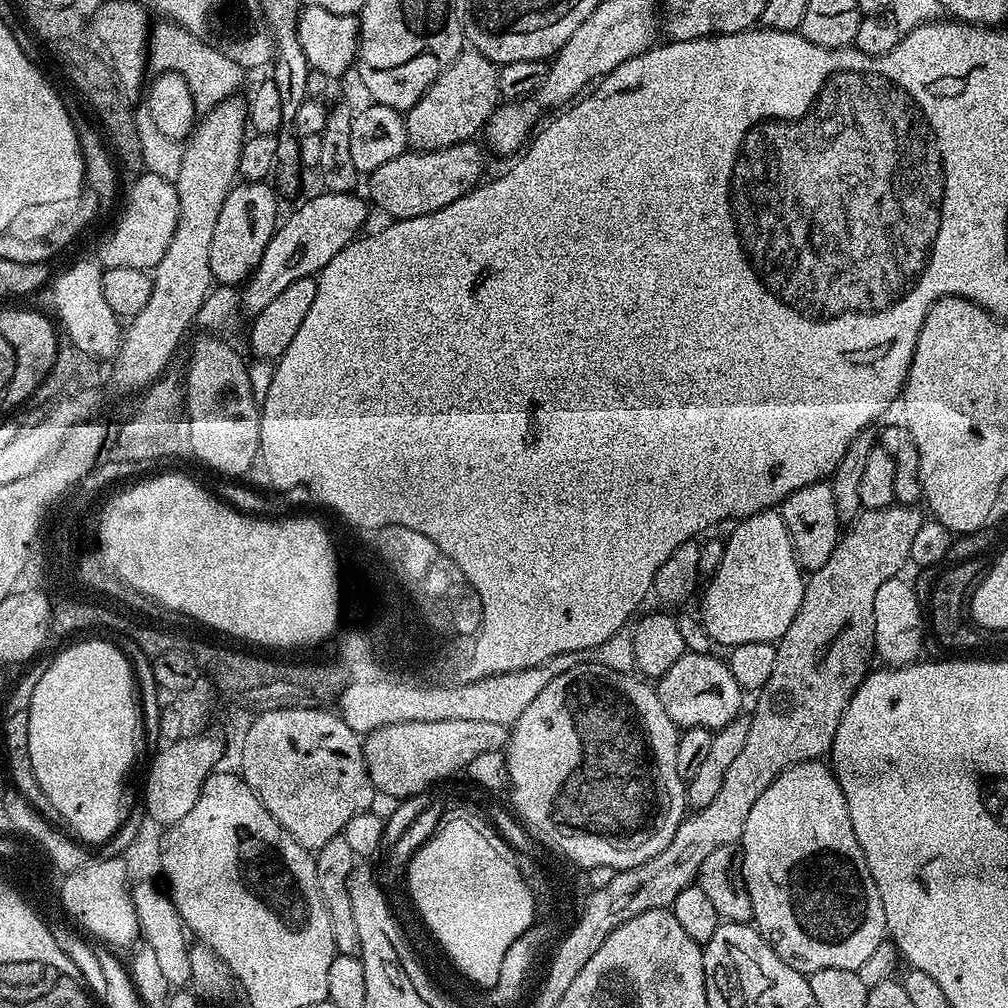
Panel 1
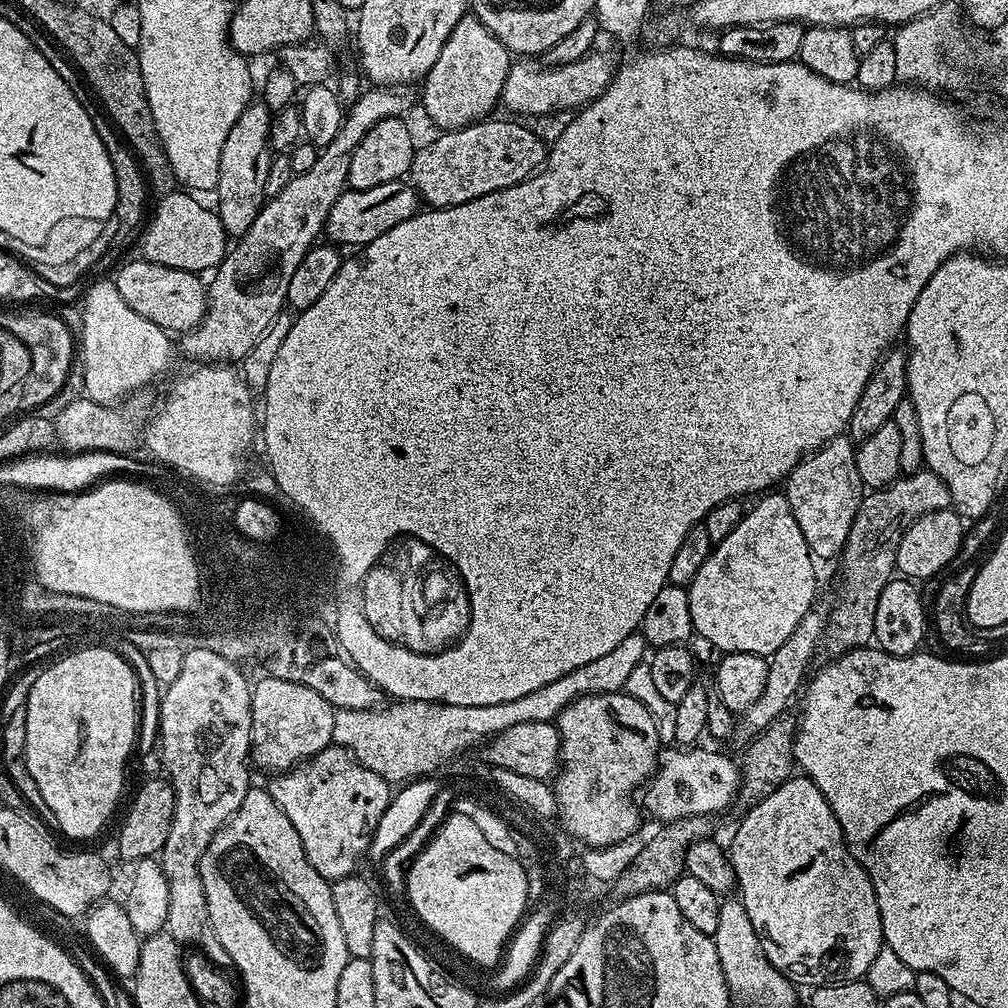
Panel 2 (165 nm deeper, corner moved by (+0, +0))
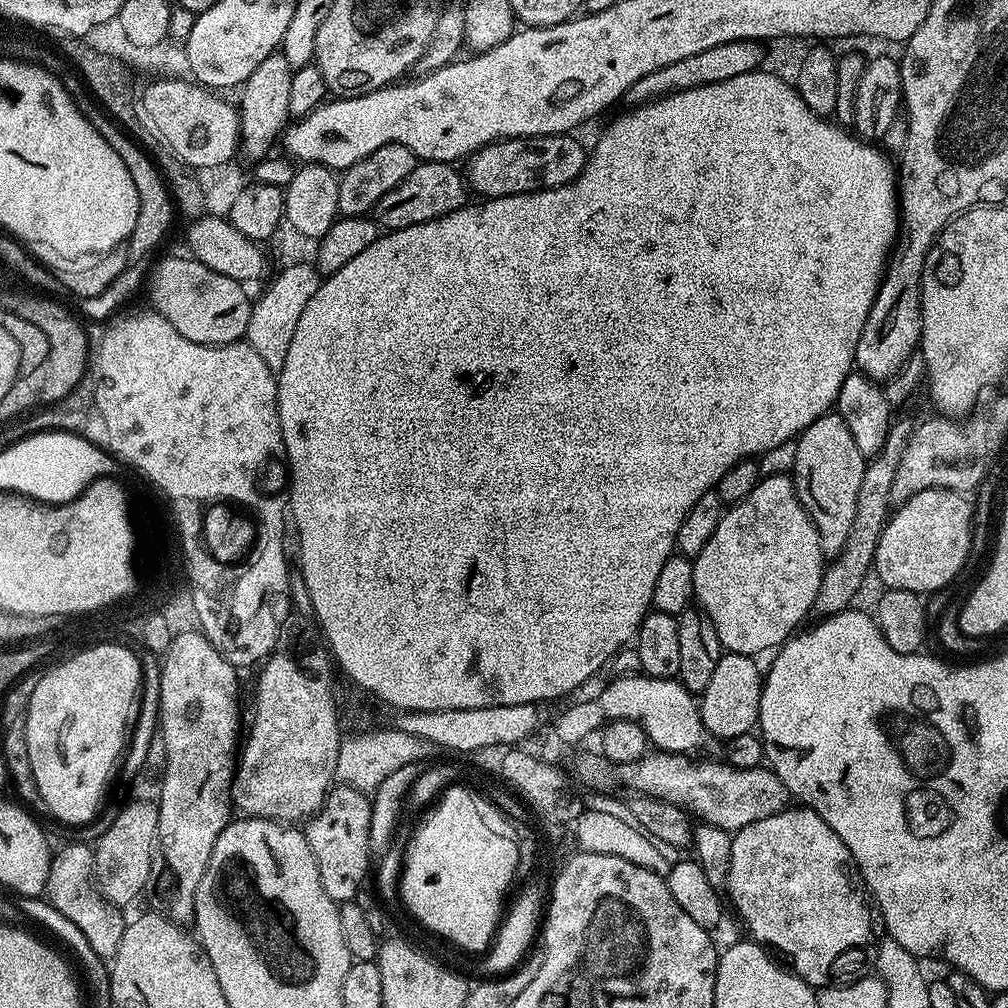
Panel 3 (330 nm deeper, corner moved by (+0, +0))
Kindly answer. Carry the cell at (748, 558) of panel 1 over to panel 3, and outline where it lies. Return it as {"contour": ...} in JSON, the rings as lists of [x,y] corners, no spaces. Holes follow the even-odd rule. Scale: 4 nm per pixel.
{"contour":[[[765,475],[746,498],[725,511],[718,530],[694,558],[694,600],[714,622],[724,652],[756,658],[759,652],[779,648],[805,623],[825,567],[818,530],[798,498],[791,475]]]}

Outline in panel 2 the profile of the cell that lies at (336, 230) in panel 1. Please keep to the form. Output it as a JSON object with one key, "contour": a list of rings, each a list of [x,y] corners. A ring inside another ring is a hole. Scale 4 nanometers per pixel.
{"contour":[[[407,179],[382,182],[382,186],[374,186],[370,190],[346,190],[334,202],[334,206],[330,206],[323,235],[337,246],[363,246],[374,242],[378,234],[386,234],[386,230],[398,226],[398,222],[406,222],[406,218],[416,215],[421,204],[420,195]]]}

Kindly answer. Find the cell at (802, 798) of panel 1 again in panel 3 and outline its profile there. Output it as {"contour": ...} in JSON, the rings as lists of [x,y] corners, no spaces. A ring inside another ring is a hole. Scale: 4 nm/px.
{"contour":[[[789,806],[770,818],[762,818],[733,835],[726,896],[744,919],[747,935],[775,953],[798,978],[819,990],[829,987],[832,967],[843,952],[871,942],[876,928],[878,932],[878,920],[865,889],[854,875],[852,855],[842,838],[812,808],[796,807]]]}

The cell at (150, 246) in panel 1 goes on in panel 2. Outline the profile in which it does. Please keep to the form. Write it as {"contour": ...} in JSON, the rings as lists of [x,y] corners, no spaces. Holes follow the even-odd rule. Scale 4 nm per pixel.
{"contour":[[[173,190],[163,193],[156,204],[156,213],[147,221],[140,240],[139,255],[150,262],[158,262],[158,266],[170,266],[178,270],[207,273],[215,270],[230,248],[228,231],[222,226],[220,215],[211,207],[203,204],[188,190]]]}

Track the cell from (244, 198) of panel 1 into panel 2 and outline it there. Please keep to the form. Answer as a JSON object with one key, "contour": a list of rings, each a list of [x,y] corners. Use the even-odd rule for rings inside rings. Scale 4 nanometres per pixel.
{"contour":[[[253,102],[242,110],[238,122],[230,129],[230,135],[222,146],[222,158],[218,162],[218,186],[214,193],[214,210],[220,215],[222,226],[229,237],[239,238],[246,234],[250,222],[258,218],[260,208],[266,199],[266,174],[270,174],[273,158],[271,144],[268,143],[270,122],[273,113],[263,102]]]}

